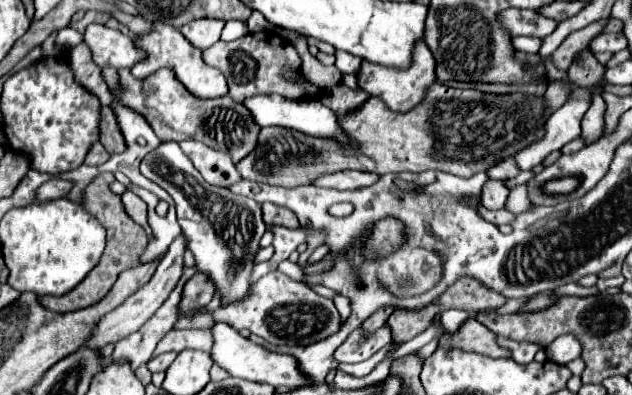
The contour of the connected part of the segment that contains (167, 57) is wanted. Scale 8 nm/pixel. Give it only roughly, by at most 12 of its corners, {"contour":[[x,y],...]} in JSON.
{"contour":[[153,22],[133,42],[145,52],[131,72],[171,68],[201,98],[227,94],[221,70],[171,24]]}

